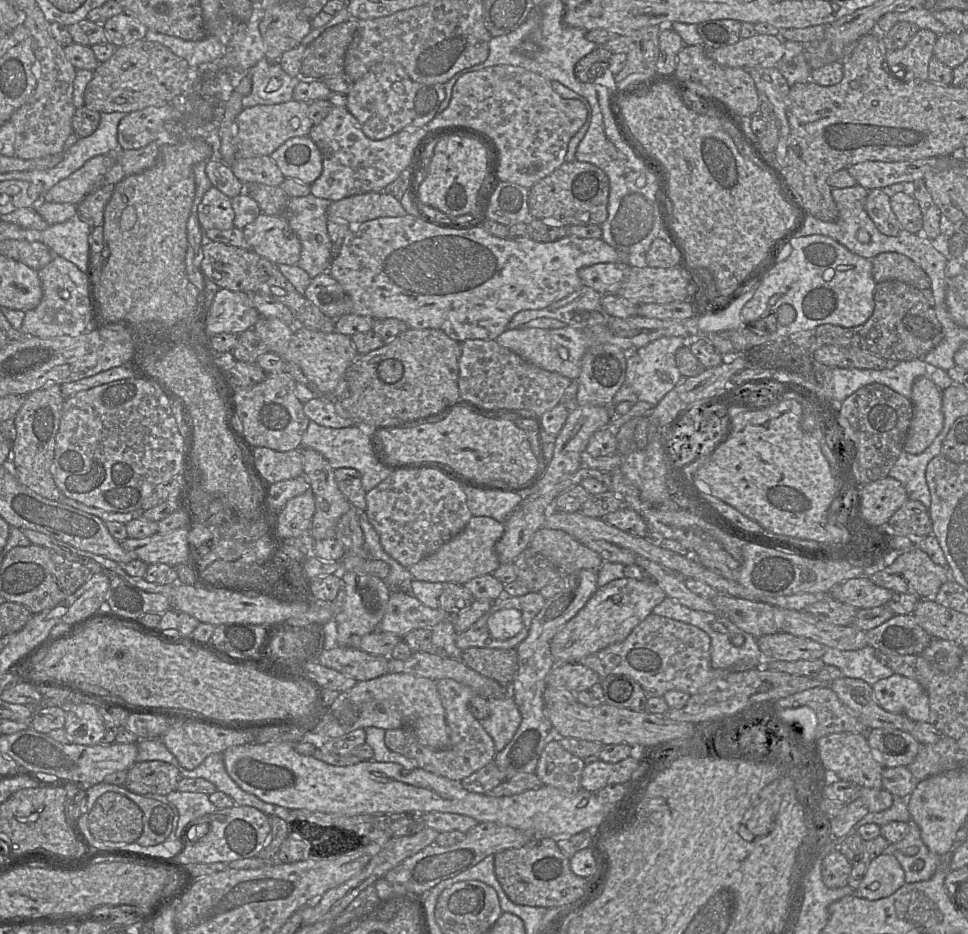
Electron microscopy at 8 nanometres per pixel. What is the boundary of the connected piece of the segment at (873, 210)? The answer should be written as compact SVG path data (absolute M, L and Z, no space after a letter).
M882 189L869 190L864 208L876 228L886 236L897 236L902 228L890 206L890 197Z

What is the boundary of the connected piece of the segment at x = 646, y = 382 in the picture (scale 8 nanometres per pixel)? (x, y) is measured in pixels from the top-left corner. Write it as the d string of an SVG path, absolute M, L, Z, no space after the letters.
M663 337L636 351L627 352L627 368L624 384L629 386L638 396L655 406L681 380L682 376L675 360L676 351L683 346L690 347L690 340L684 337Z

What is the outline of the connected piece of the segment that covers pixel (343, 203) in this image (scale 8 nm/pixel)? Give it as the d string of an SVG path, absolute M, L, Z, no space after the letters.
M371 191L333 201L327 218L340 219L350 224L362 224L381 217L407 215L400 201L384 191Z

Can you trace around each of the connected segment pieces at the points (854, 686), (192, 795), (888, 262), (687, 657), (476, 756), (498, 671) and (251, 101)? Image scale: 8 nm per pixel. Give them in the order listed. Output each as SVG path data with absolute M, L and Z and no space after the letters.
M842 676L832 681L830 688L868 730L897 729L911 733L917 723L884 710L874 698L873 686L864 680Z
M175 790L166 795L178 810L178 821L176 825L176 836L182 839L183 831L192 824L204 821L209 822L209 816L217 808L210 802L209 795L200 792L181 792Z
M883 252L871 259L876 283L898 280L917 289L929 289L931 281L923 269L905 255Z
M651 613L642 622L640 622L623 641L610 645L606 648L599 650L598 652L595 652L595 653L589 655L589 656L581 659L579 661L579 663L592 669L594 672L596 672L598 674L598 676L601 679L605 678L609 675L624 675L624 676L630 677L642 686L647 697L664 696L664 694L669 690L680 690L685 693L688 693L689 695L694 695L694 694L702 693L702 688L710 681L717 679L717 678L723 678L726 675L728 675L728 673L730 671L737 671L737 670L712 668L711 664L710 664L710 648L711 648L711 639L710 639L709 635L707 633L705 633L703 630L701 630L700 628L693 626L691 624L687 624L684 622L673 620L671 618L667 618L667 617L663 617L663 616L659 616L659 615Z
M453 679L436 681L437 690L445 710L445 719L450 737L450 746L444 750L433 750L422 745L411 729L392 729L385 732L385 745L393 752L415 760L418 768L448 778L461 781L492 762L496 755L494 741L469 710L469 702L474 691Z
M470 647L462 651L462 661L473 671L510 686L518 669L514 648Z
M263 58L255 64L251 71L252 89L243 100L244 108L257 105L276 105L293 99L294 88L300 78L289 76L283 71L279 62L270 62L266 58Z

